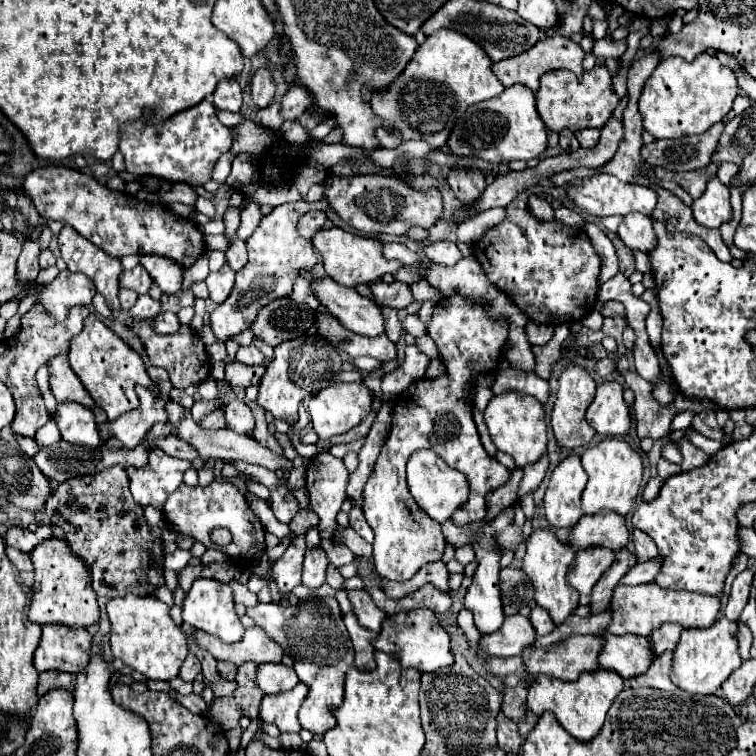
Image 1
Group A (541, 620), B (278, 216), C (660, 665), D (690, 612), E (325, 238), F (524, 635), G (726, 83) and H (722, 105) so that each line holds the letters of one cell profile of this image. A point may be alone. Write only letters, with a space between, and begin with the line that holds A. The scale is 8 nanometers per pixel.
A
B
C
D
E
F
G H

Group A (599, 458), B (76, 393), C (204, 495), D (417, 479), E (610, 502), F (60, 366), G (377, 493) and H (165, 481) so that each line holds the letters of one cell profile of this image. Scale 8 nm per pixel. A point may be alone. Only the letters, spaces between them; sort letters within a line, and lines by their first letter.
A E
B F
C
D
G
H

